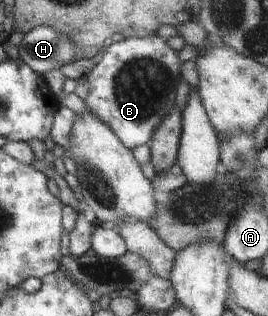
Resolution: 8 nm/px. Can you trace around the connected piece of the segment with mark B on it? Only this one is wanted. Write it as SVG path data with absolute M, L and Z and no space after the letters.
M158 35L140 38L131 36L120 42L113 41L101 61L86 74L89 89L84 97L85 109L99 121L109 125L109 129L127 149L133 150L139 145L149 143L157 125L167 117L173 105L176 105L175 93L177 85L182 81L181 65L178 51L171 49L167 40Z

